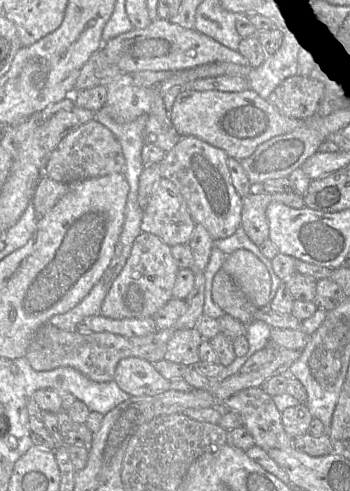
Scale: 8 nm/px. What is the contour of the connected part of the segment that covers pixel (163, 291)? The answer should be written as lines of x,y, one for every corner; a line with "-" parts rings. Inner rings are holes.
140,234
102,303
100,315
115,320
153,317
173,298
172,290
177,274
171,251
154,237

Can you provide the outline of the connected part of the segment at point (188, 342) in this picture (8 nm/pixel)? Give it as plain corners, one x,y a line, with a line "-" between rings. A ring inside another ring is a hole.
196,328
176,330
170,337
164,360
192,366
199,362
199,346
204,339

